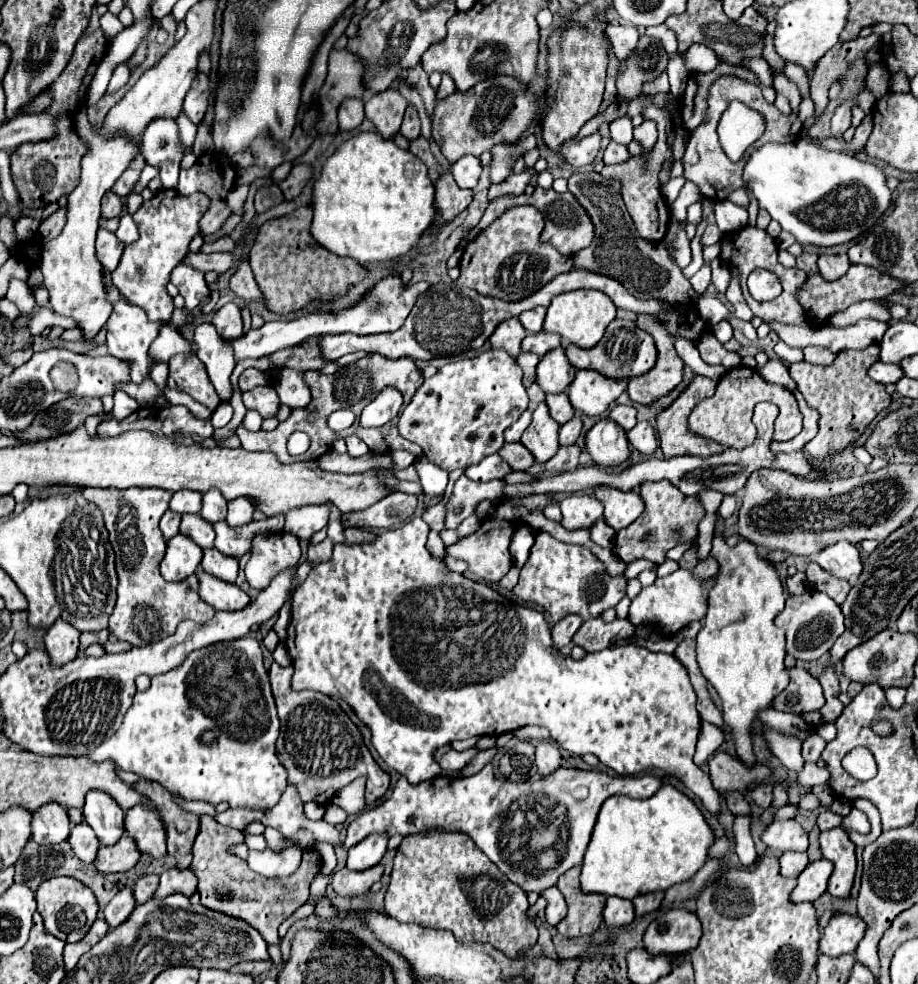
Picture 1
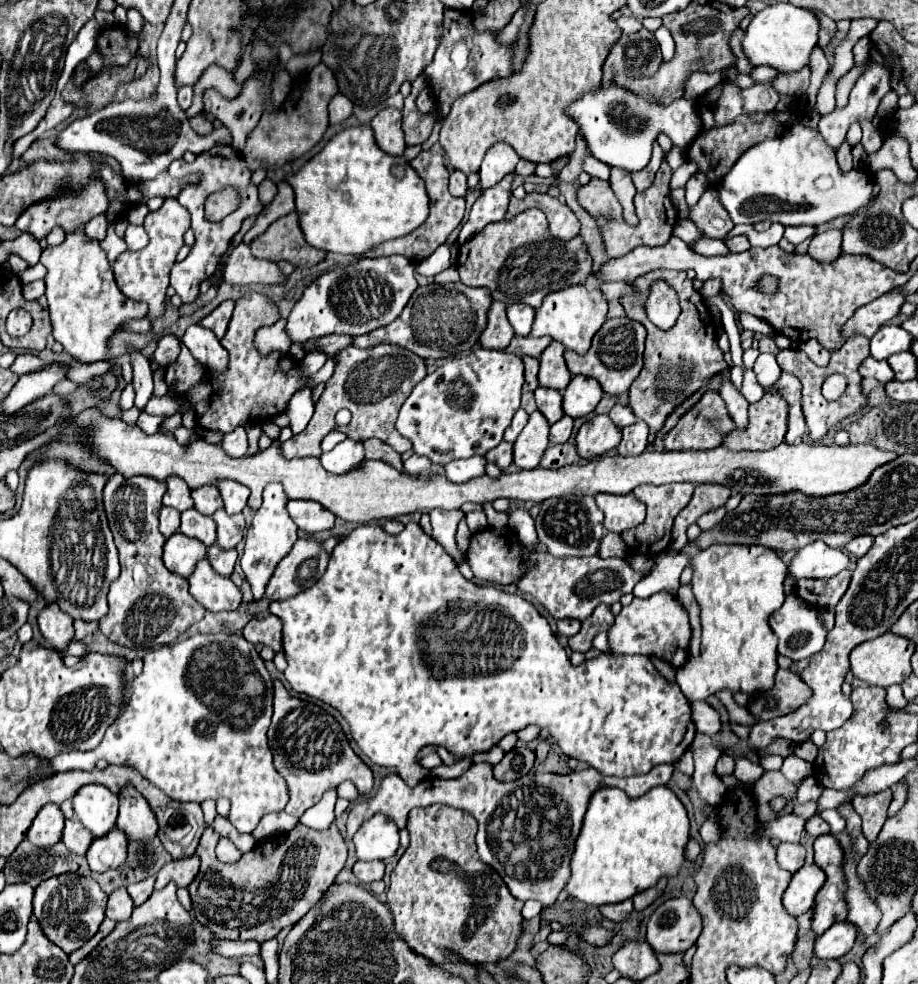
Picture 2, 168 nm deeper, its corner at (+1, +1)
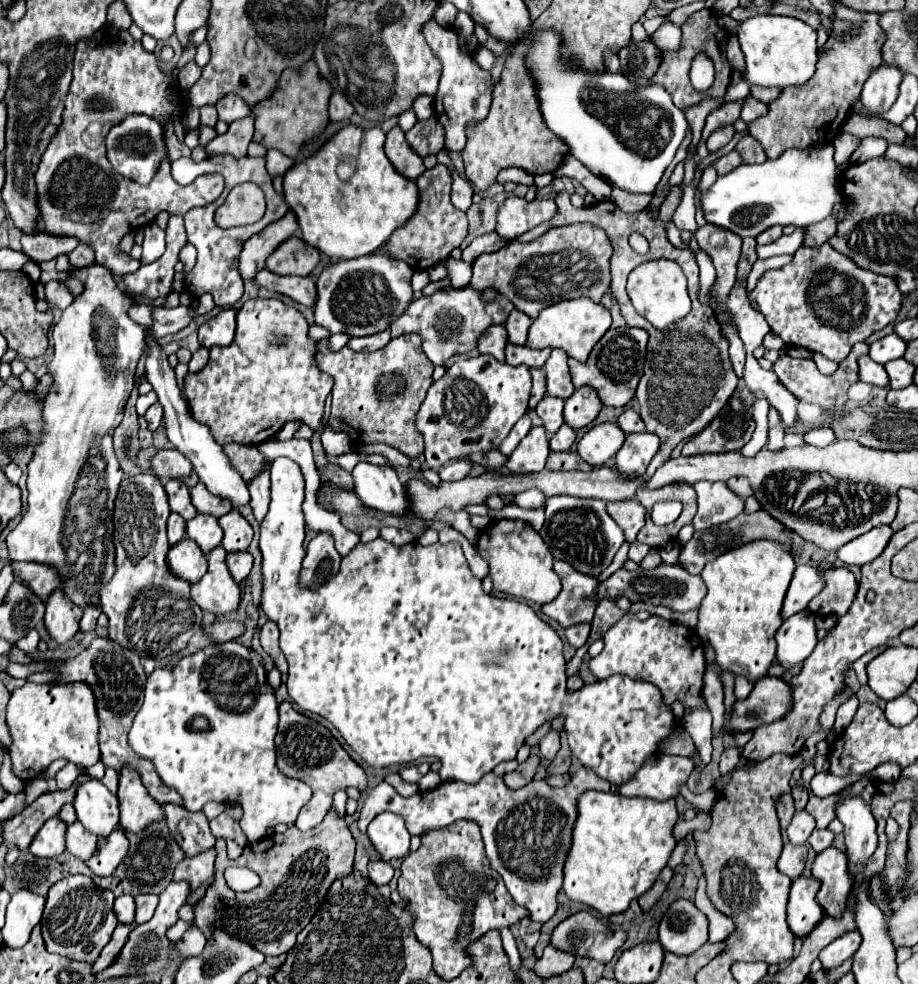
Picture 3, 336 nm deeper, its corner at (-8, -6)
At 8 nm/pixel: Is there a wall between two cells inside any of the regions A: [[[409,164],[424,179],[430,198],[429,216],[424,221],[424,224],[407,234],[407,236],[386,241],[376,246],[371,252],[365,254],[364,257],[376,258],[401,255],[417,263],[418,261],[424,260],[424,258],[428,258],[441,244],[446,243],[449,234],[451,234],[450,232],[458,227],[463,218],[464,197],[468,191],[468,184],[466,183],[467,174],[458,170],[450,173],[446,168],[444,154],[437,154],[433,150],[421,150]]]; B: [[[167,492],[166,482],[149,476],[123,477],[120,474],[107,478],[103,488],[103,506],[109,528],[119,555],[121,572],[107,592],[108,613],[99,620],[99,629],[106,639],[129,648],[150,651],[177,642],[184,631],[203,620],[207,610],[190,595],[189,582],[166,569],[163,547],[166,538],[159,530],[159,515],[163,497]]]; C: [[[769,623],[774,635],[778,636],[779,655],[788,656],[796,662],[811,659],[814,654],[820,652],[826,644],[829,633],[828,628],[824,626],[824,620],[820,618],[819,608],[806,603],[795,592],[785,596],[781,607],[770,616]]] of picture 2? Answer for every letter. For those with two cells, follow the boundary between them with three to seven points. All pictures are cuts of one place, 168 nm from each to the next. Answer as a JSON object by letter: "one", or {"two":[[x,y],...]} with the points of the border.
{"A":{"two":[[451,173],[448,177],[448,190],[453,195],[463,198]]},"B":"one","C":"one"}

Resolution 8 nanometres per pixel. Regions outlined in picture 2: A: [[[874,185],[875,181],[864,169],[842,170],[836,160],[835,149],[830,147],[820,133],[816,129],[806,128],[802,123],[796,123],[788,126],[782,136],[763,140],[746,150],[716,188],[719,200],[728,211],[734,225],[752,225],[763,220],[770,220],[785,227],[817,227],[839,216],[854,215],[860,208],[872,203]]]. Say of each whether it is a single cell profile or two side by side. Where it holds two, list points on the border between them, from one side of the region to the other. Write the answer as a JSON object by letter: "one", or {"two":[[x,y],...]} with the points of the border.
{"A":"one"}

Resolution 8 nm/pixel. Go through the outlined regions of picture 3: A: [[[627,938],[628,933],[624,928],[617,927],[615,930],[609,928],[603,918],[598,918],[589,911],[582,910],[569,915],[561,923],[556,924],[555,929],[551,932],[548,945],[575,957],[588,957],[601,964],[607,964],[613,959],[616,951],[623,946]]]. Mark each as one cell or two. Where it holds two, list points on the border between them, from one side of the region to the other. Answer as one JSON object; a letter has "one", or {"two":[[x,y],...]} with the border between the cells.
{"A":"one"}

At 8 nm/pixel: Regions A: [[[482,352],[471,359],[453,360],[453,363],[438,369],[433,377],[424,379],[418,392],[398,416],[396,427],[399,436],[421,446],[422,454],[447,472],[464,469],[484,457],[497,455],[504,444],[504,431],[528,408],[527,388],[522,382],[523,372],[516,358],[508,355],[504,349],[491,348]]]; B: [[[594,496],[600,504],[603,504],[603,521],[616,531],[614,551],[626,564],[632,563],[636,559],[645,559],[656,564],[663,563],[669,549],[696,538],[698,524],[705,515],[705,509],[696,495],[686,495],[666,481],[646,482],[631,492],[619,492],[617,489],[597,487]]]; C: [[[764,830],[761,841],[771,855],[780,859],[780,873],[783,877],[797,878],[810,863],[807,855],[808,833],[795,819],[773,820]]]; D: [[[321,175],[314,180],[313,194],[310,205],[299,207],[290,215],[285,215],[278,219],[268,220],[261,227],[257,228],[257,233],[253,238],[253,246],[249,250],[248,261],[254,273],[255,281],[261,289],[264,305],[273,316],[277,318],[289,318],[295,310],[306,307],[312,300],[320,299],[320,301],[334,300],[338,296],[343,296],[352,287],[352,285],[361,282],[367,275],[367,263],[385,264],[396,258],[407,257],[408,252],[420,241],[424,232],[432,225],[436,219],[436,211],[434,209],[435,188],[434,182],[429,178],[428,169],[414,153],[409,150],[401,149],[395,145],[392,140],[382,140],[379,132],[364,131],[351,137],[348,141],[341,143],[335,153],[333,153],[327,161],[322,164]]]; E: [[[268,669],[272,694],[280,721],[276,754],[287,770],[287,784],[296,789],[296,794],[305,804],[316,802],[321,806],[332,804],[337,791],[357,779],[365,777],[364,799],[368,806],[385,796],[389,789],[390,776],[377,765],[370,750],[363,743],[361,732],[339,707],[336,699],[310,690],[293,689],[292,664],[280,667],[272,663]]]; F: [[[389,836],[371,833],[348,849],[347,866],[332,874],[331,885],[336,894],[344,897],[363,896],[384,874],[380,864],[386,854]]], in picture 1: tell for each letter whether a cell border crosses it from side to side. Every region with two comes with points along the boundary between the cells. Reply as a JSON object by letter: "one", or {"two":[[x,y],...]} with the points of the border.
{"A":"one","B":{"two":[[637,489],[644,505],[642,513],[627,526],[620,528],[616,532]]},"C":{"two":[[806,852],[784,850],[778,856]]},"D":{"two":[[310,205],[310,234],[324,248],[340,256],[353,258],[364,265]]},"E":"one","F":{"two":[[379,864],[373,864],[363,870],[346,868]]}}

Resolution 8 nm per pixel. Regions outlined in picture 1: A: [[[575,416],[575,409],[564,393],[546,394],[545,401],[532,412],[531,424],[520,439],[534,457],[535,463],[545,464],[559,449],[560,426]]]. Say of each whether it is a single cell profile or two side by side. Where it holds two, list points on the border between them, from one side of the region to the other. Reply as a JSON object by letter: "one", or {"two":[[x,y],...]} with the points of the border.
{"A":{"two":[[544,401],[550,416],[559,426]]}}

